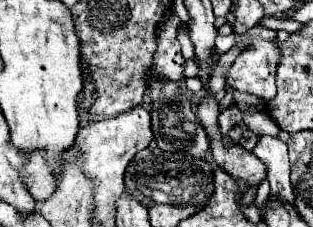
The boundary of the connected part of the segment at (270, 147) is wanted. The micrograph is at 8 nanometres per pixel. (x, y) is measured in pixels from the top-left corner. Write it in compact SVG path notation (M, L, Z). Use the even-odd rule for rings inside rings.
M261 136L253 154L263 160L267 166L267 180L271 184L269 200L277 200L283 204L295 204L293 188L289 182L289 158L287 158L287 144L273 136Z

